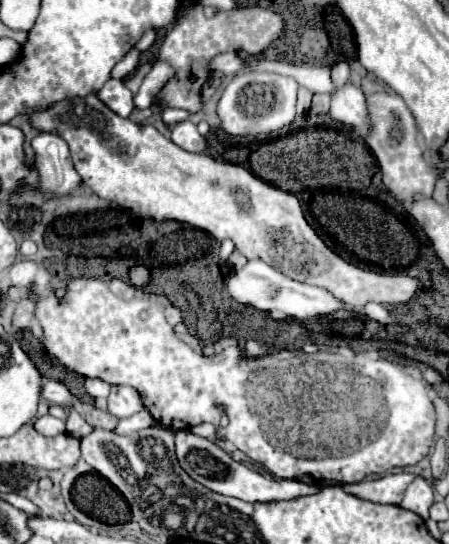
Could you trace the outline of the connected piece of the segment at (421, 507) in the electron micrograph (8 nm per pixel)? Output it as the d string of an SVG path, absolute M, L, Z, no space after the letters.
M417 478L407 486L405 498L401 502L401 506L405 510L411 510L411 512L419 514L423 520L429 518L431 504L433 504L433 488L423 478Z

